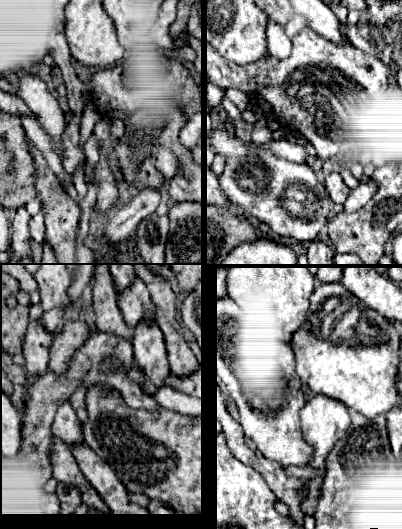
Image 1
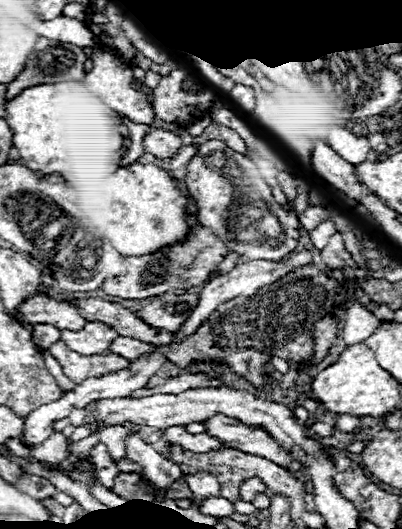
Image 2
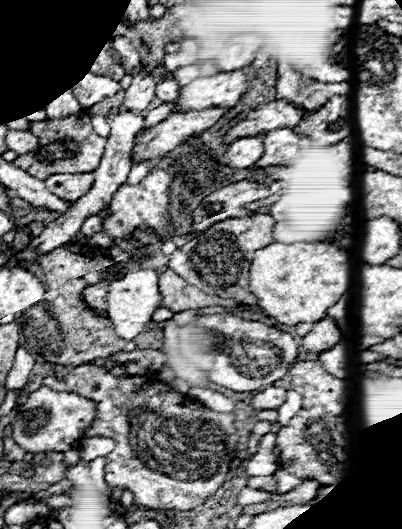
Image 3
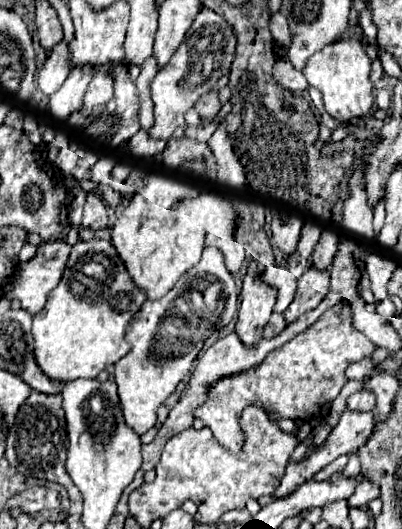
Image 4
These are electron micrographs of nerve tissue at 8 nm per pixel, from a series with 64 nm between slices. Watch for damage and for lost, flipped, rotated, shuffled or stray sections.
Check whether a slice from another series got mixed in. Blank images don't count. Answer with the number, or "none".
none

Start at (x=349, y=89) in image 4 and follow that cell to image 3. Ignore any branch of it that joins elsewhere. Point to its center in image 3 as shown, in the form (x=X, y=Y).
(x=8, y=294)

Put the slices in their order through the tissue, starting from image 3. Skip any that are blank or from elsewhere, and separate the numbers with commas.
3, 1, 2, 4

